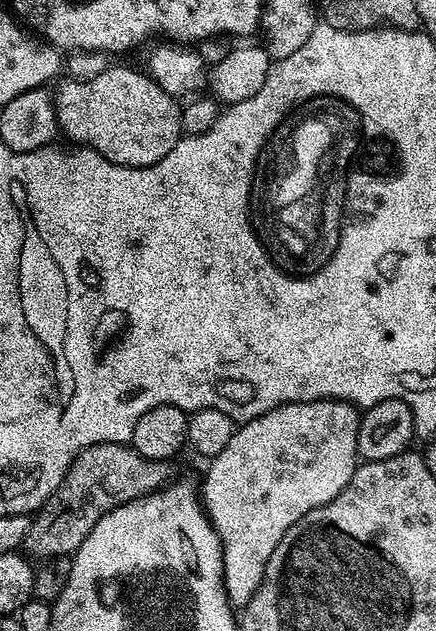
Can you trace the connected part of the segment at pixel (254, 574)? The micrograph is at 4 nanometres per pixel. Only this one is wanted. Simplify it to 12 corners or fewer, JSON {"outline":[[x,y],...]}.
{"outline":[[286,403],[235,430],[200,498],[231,607],[350,484],[359,408]]}

